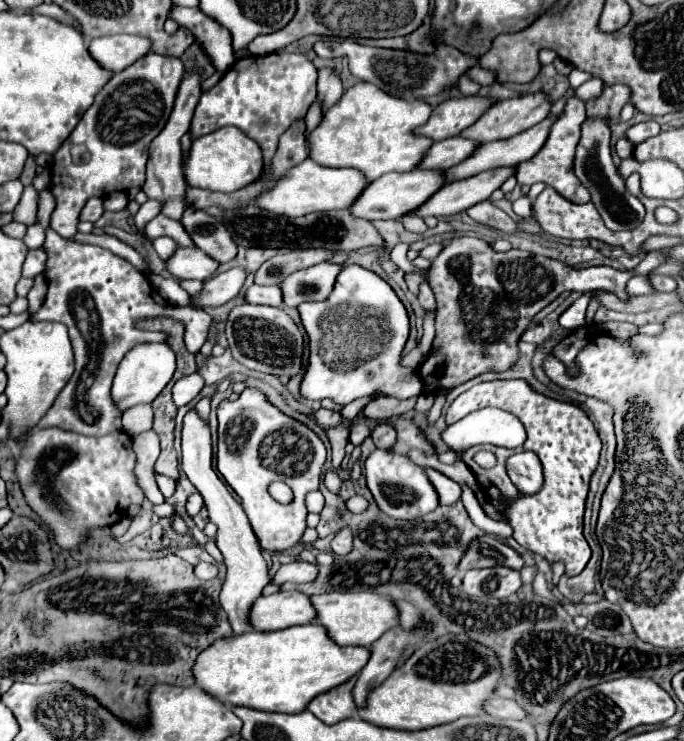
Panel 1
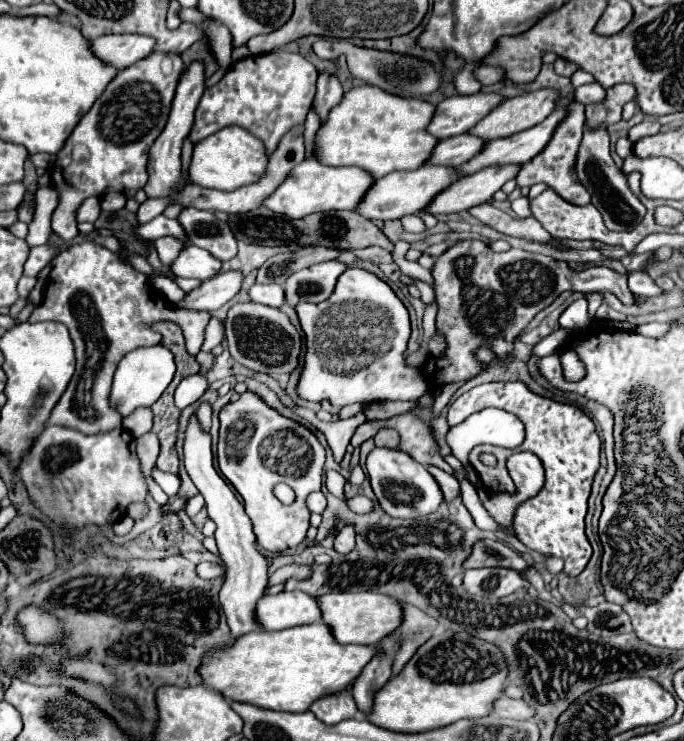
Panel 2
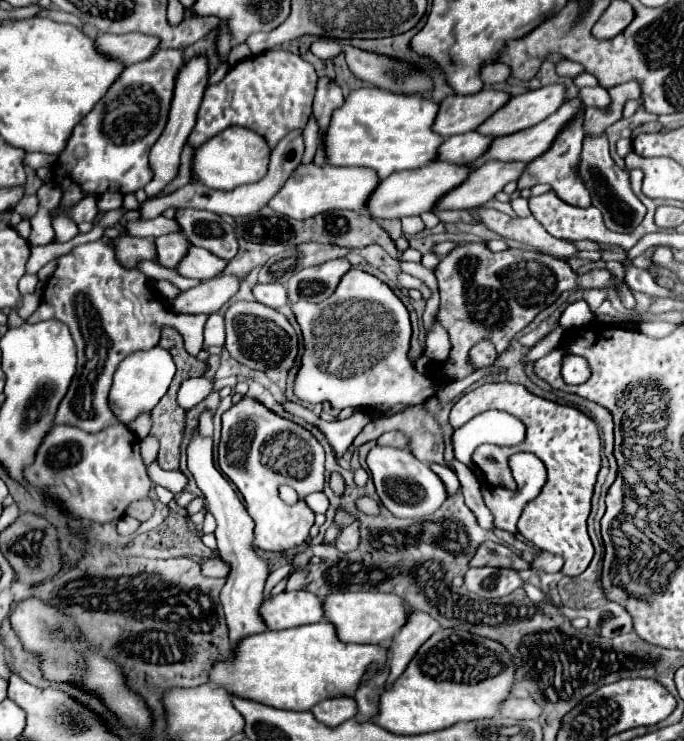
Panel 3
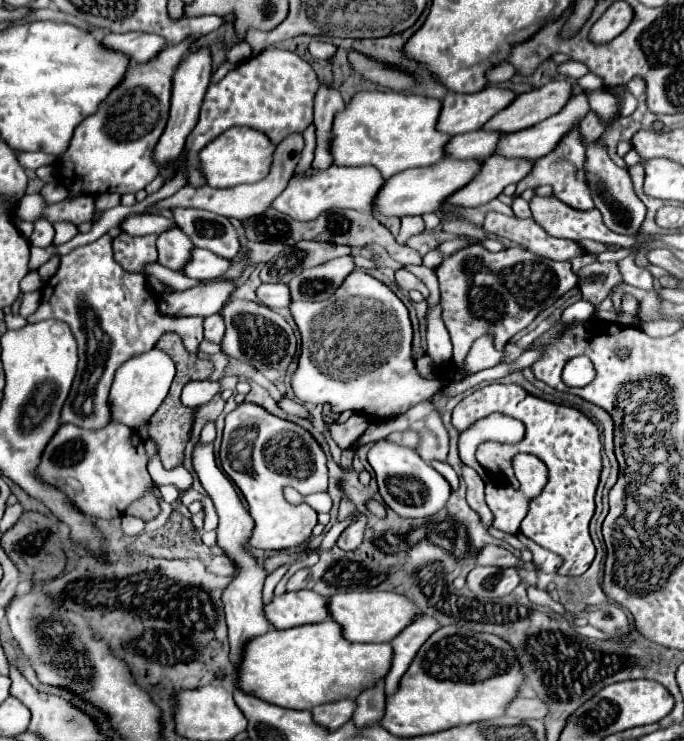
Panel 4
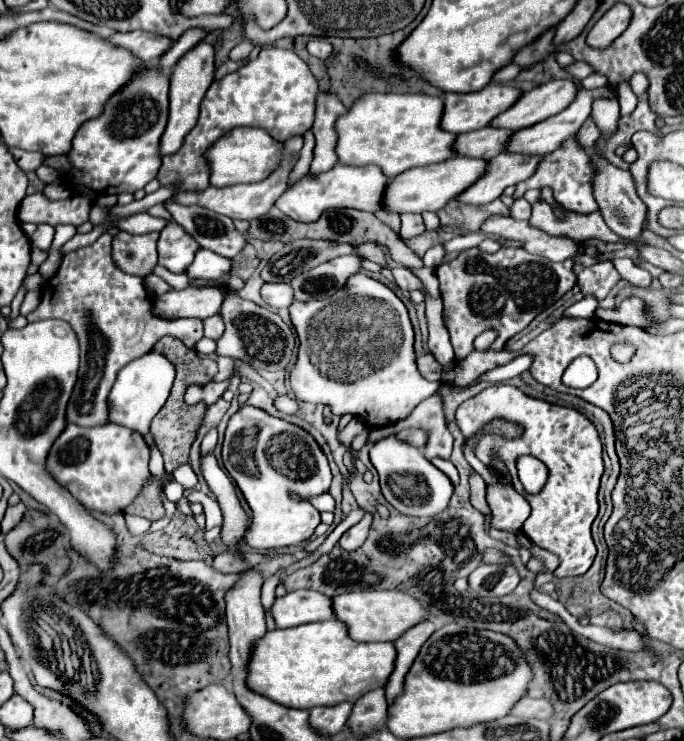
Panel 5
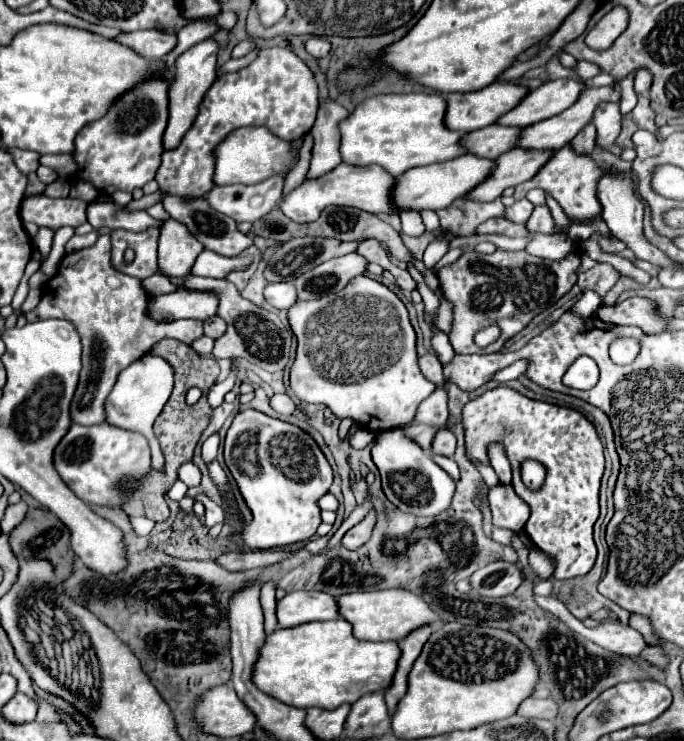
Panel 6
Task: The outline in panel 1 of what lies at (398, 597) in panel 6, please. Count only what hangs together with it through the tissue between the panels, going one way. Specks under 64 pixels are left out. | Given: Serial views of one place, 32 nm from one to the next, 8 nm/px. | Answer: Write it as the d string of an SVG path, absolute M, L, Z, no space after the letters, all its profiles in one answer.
M332 592L332 594L318 594L310 596L312 606L316 608L316 618L320 626L326 628L330 640L340 646L362 646L370 648L388 628L396 626L396 608L392 600L382 598L372 592Z

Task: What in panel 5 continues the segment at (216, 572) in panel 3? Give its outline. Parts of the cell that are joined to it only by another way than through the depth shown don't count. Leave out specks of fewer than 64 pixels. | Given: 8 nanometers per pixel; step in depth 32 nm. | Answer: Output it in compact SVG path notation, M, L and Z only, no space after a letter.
M224 552L224 554L218 554L212 560L212 566L222 574L238 574L238 572L244 570L246 562L244 562L244 558L238 558L238 556L232 556L232 554Z

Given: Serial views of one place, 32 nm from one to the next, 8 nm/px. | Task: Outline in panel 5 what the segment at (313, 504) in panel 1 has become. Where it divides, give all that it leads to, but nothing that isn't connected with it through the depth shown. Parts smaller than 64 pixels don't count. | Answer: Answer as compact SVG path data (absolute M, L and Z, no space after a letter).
M326 492L326 494L318 494L318 496L310 498L310 502L318 508L318 512L324 512L324 510L332 512L332 510L334 510L334 498L332 498L328 492Z

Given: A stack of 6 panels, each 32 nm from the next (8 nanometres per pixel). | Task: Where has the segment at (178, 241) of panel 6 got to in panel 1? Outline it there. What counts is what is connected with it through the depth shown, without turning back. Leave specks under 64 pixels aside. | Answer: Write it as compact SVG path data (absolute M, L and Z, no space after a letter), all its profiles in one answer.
M166 236L154 238L152 244L154 244L154 250L158 252L158 256L160 256L162 260L166 260L166 256L170 256L170 254L176 250L176 246L178 246L172 238L166 238Z

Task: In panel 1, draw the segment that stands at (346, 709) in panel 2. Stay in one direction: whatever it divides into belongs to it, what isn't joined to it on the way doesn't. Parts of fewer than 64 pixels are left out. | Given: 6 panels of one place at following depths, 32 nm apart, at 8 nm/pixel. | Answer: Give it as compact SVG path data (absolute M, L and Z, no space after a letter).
M352 676L350 680L346 680L338 688L332 688L324 694L318 694L308 704L308 710L314 716L318 716L322 722L332 722L332 724L354 716L356 704L354 704L354 698L352 698L352 688L354 688L356 678L358 676Z

